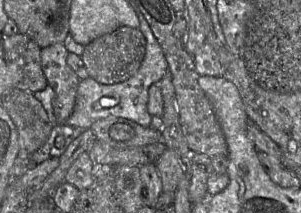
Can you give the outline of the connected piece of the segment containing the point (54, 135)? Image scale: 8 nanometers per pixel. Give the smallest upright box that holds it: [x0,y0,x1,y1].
[31,123,84,165]

